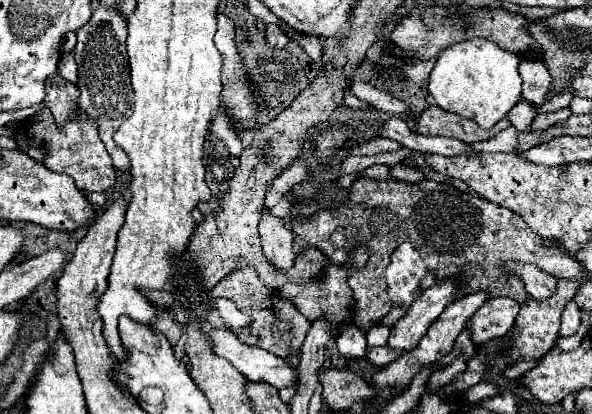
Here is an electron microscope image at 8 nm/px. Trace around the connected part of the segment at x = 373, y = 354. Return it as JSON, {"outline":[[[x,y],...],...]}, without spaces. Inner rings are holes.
{"outline":[[[385,347],[367,348],[366,358],[374,366],[384,367],[396,360],[404,351]]]}

